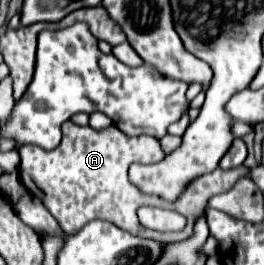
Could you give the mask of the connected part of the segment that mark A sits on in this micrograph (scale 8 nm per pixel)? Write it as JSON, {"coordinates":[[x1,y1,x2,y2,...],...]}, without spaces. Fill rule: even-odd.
{"coordinates":[[72,120,64,124,62,142,54,150,42,150,40,146,28,144,28,146,20,146,18,152,22,158,20,176,26,190,44,202,50,214,58,218,60,228,66,228,66,234,74,234,90,220,100,218,136,236,162,240,162,242,180,242,194,234,194,222,206,210,206,202,210,196,230,190,238,178,248,176,246,166,238,166,232,170,216,168,214,172,208,172,206,176,198,176,198,180,192,180,190,184,186,184,186,188,182,190,182,196,176,202,166,202,156,196,146,196,144,192,138,192,134,184,130,184,128,166,132,162,154,164,158,160,164,160,166,152,162,152,160,140,154,136,130,138,124,132,120,132,116,126,110,126,106,130,94,130,90,126,78,126],[142,204,176,208,180,214,188,218,188,224,182,232,162,234,162,232,148,230,138,222,138,216,136,216,136,210]]}

